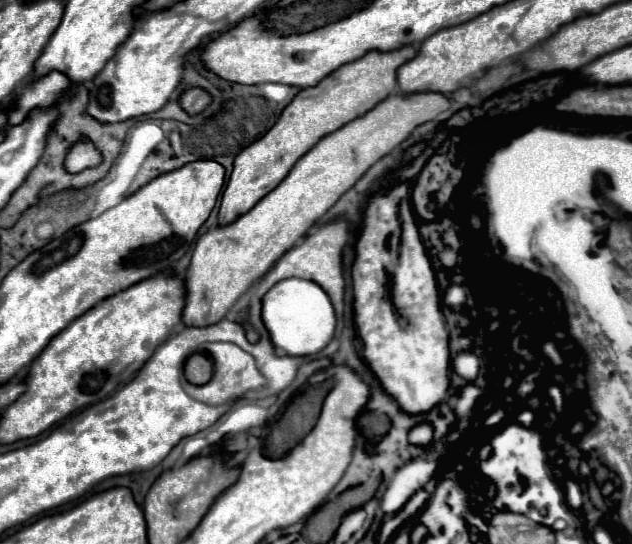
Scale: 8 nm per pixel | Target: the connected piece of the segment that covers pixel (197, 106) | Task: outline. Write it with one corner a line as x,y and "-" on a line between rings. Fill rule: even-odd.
189,87
189,89
185,89
181,95
179,95
179,105
181,105
181,109
185,111
185,113
189,113
189,115
199,115
199,113
203,113
205,109
207,109
207,105
211,103
211,95
205,91
205,89
201,89
201,87

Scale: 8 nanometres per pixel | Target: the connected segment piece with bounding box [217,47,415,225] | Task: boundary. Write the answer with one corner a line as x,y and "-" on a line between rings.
401,47
399,51
371,51
363,59
355,63
343,65
339,71
331,73
327,79
317,83
315,87
303,89
281,113
275,127
267,131
259,141
251,147
245,147
233,161
233,171
221,195
219,207
219,225
229,225
253,209
269,191
273,191
293,169
297,159
301,159
313,145
319,143
325,135
341,129
349,121
365,115
377,103
381,103
387,95
395,91
395,67
403,63
403,59
411,59
415,55
415,47

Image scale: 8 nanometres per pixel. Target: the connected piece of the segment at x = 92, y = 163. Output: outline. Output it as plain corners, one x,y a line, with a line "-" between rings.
79,139
69,147
63,167
67,173
81,173
85,169
97,167
101,161
103,161
103,155
95,147
95,143
89,139

